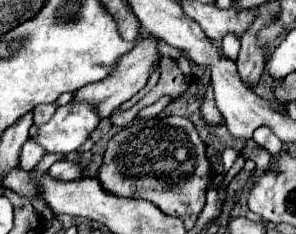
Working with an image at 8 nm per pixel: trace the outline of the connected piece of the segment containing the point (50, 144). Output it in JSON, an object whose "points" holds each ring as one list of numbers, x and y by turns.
{"points":[[70,102,60,106,48,124,38,128,34,142,40,144,46,152,70,154,88,140,98,122,100,118,96,118,96,112,92,112,88,104]]}

